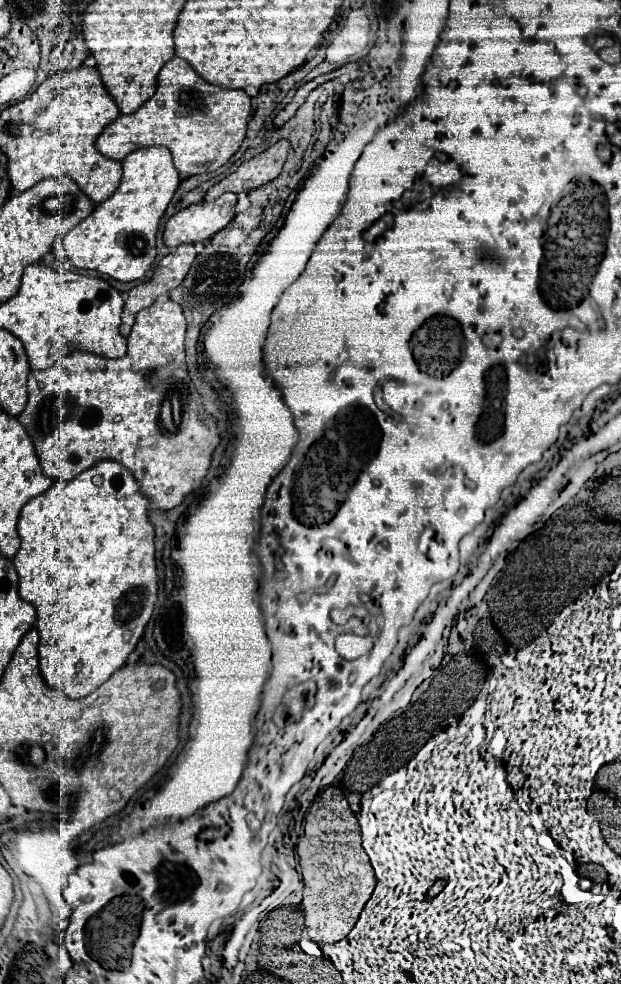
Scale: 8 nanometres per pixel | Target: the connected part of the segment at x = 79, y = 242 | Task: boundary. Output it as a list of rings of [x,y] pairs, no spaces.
[[[160,146],[138,148],[136,152],[128,154],[122,160],[122,168],[124,168],[124,174],[122,174],[118,190],[108,200],[100,202],[84,222],[80,222],[76,228],[72,228],[64,236],[64,248],[66,248],[66,256],[70,258],[74,266],[98,270],[120,282],[132,282],[132,280],[142,278],[150,270],[156,258],[156,232],[160,226],[160,218],[164,216],[180,184],[180,174],[176,172],[172,164],[172,154],[168,152],[168,148],[160,148]]]

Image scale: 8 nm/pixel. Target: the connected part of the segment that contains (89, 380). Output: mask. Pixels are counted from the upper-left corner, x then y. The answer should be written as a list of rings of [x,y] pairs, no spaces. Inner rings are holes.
[[[162,298],[138,312],[128,336],[126,356],[112,360],[76,350],[48,370],[32,370],[28,376],[28,404],[18,420],[32,436],[44,474],[58,480],[72,480],[96,462],[112,458],[134,472],[144,494],[162,510],[178,506],[192,490],[196,490],[208,474],[220,434],[216,418],[204,412],[200,394],[196,386],[192,386],[184,360],[184,334],[186,320],[180,304]],[[162,402],[174,402],[172,424],[162,418]]]

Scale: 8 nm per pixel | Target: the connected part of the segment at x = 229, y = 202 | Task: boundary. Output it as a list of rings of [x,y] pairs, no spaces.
[[[228,192],[216,202],[190,204],[188,208],[176,212],[172,218],[168,218],[164,228],[166,246],[178,246],[182,242],[194,244],[212,238],[234,218],[236,200],[238,196],[234,192]]]

